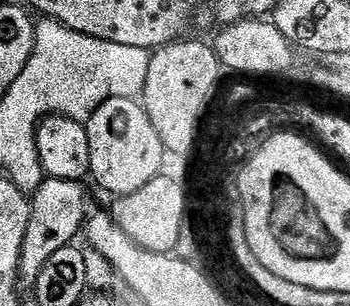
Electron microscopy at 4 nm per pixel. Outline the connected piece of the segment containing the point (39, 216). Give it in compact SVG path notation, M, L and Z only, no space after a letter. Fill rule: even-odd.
M43 177L36 196L31 197L30 200L28 236L22 245L23 260L18 268L18 277L23 283L33 284L52 254L60 251L63 244L73 243L75 241L73 238L83 233L86 219L92 210L90 198L86 195L84 187L82 182ZM42 230L46 230L47 236L54 242L42 242Z

